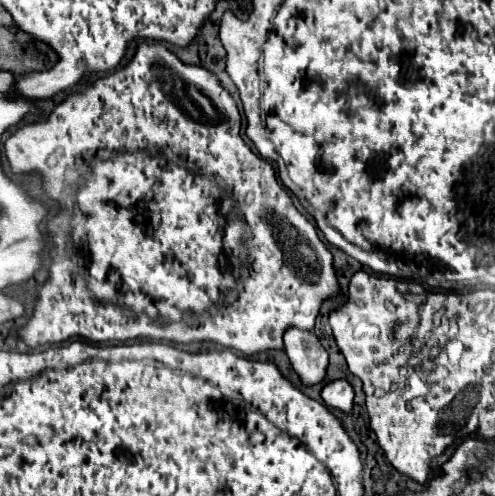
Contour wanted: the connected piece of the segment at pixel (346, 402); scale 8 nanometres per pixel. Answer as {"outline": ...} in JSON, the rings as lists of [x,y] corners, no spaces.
{"outline":[[[334,380],[322,388],[322,400],[326,406],[334,406],[336,410],[348,414],[354,406],[354,390],[346,380]]]}

